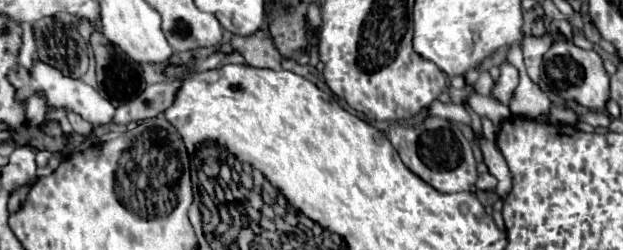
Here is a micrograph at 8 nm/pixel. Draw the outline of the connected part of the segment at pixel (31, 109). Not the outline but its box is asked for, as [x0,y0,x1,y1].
[26,95,46,125]

